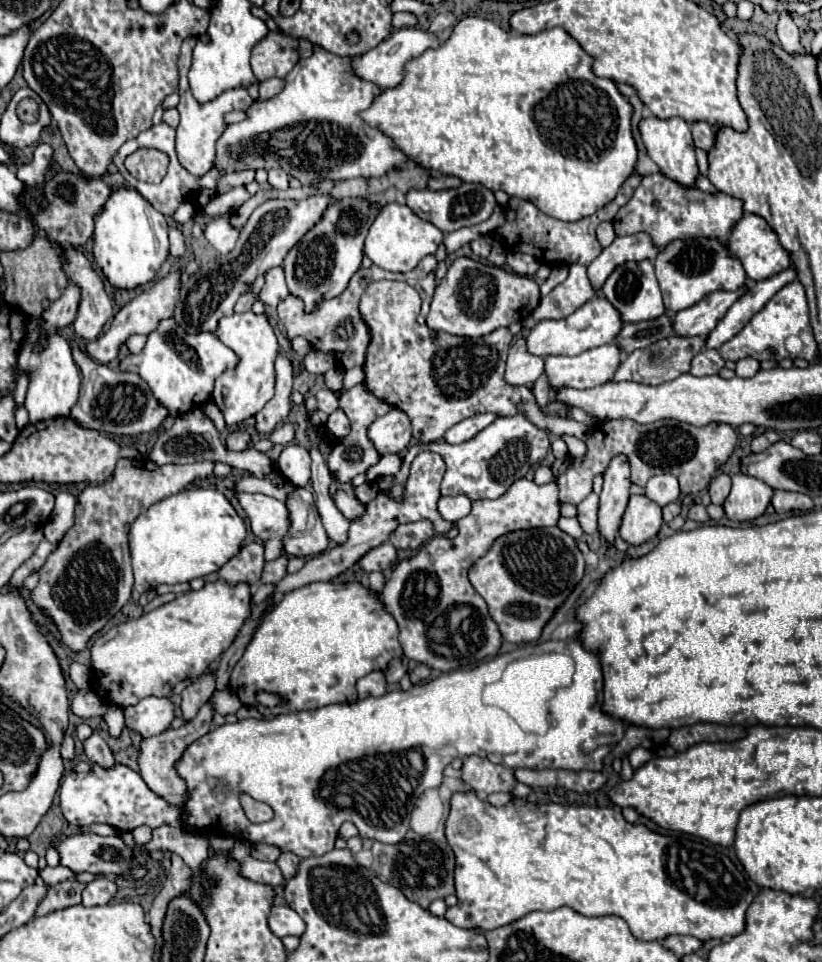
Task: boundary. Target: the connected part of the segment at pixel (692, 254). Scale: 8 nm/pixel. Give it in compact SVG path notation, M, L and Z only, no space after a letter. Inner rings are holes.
M695 237L695 239L675 239L665 245L655 259L655 275L663 293L663 303L669 311L677 313L701 301L701 297L725 289L735 291L745 285L745 269L737 257L731 257L727 245L719 239Z

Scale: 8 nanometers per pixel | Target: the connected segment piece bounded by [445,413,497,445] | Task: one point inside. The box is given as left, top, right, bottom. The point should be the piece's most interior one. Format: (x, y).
(468, 428)

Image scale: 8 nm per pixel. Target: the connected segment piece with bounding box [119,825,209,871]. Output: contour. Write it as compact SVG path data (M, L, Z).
M161 825L153 829L153 837L149 843L139 845L133 841L131 833L119 833L123 843L133 851L133 857L139 857L143 853L153 853L153 851L173 851L177 853L193 871L199 871L199 865L205 861L207 851L209 851L209 841L201 835L193 835L185 829L173 829L169 825Z

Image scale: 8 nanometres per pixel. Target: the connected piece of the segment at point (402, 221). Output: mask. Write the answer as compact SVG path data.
M387 203L369 227L363 253L381 269L393 273L407 273L415 269L425 255L435 253L441 241L443 241L443 233L433 223L417 217L407 205Z

